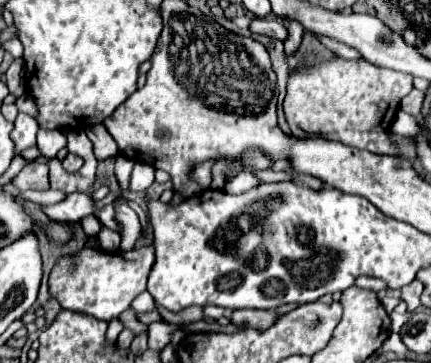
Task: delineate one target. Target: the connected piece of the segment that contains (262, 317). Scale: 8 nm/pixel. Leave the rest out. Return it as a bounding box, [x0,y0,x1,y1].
[230,310,278,328]

